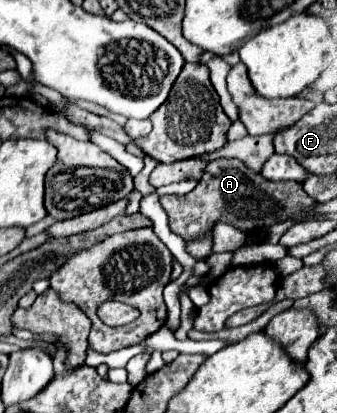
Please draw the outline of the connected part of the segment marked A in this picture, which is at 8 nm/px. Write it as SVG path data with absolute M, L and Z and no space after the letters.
M239 158L213 160L205 168L205 174L195 190L185 196L161 196L159 202L169 216L171 232L179 234L183 240L203 236L209 226L217 222L229 222L245 234L253 234L287 218L297 218L305 208L315 204L315 200L305 194L299 182L269 182L259 172L249 170Z

